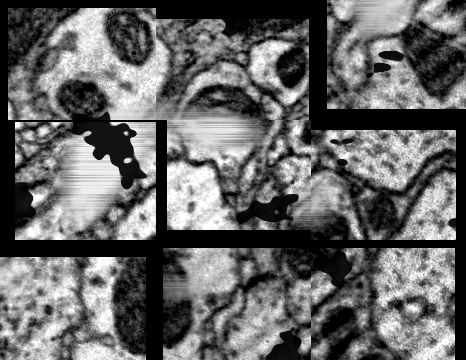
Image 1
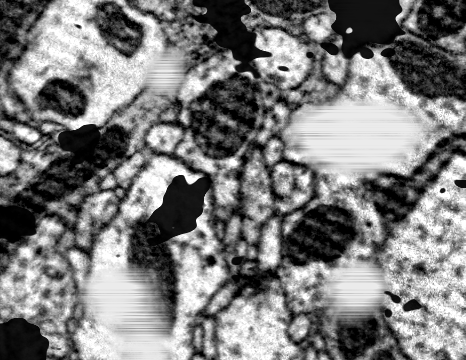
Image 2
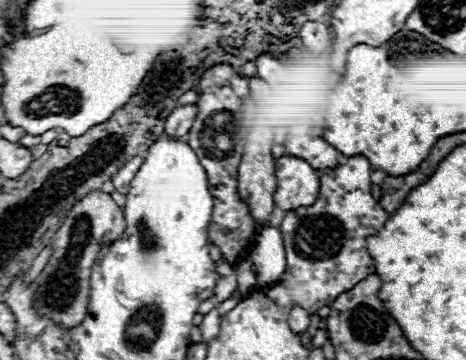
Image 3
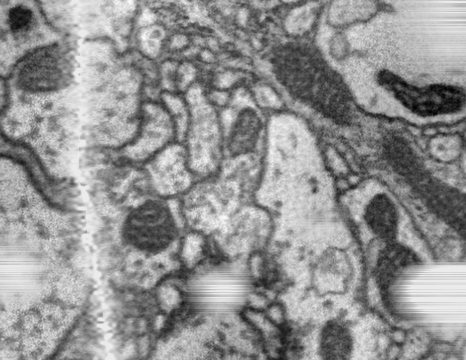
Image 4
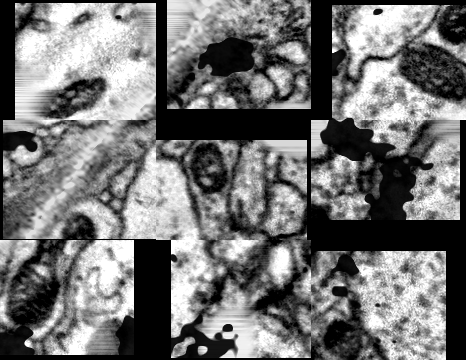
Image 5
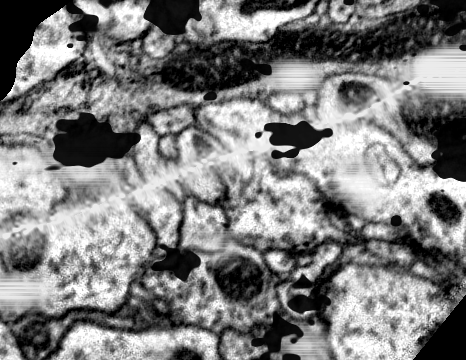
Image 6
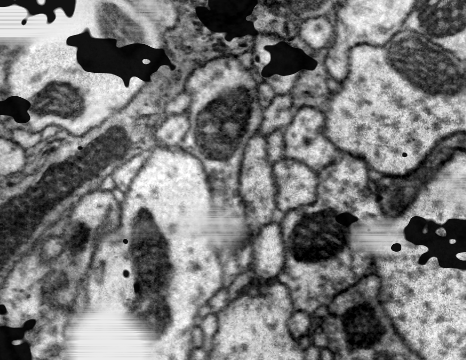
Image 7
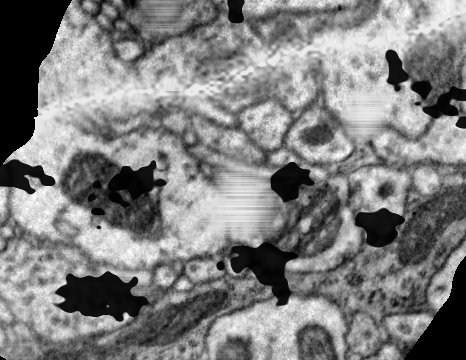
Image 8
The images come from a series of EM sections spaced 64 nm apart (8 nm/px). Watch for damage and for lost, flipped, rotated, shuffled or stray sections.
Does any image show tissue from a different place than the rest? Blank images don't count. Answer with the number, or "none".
none

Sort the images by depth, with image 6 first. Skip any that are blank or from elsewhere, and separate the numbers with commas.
6, 4, 5, 3, 7, 2, 8, 1

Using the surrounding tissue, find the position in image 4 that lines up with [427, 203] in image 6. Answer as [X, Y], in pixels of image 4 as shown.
[329, 331]

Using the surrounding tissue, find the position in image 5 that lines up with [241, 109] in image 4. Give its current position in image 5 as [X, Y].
[213, 148]

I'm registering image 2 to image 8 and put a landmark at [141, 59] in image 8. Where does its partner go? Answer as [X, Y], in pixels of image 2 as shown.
[299, 314]

